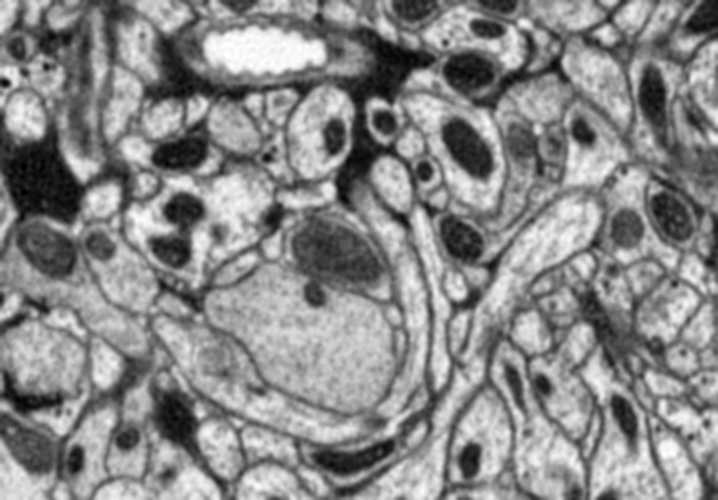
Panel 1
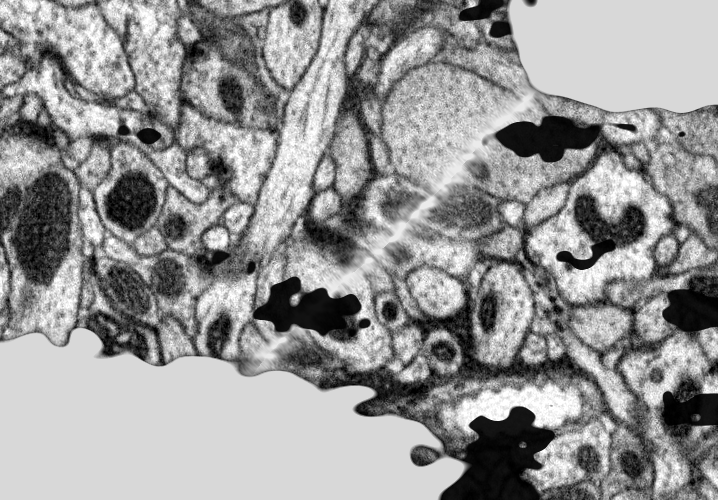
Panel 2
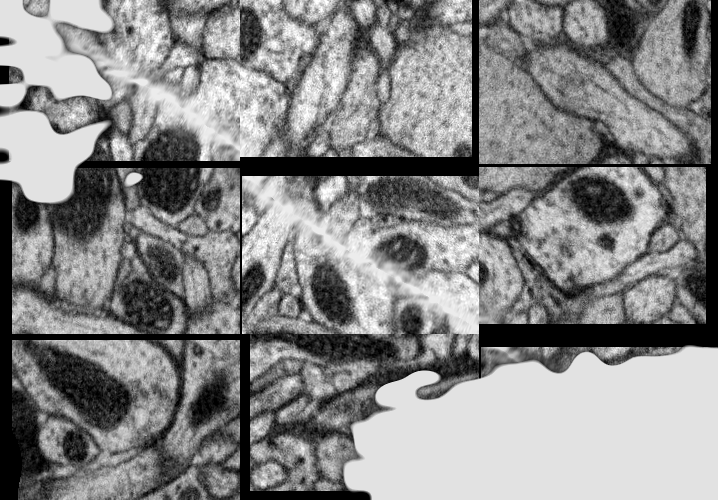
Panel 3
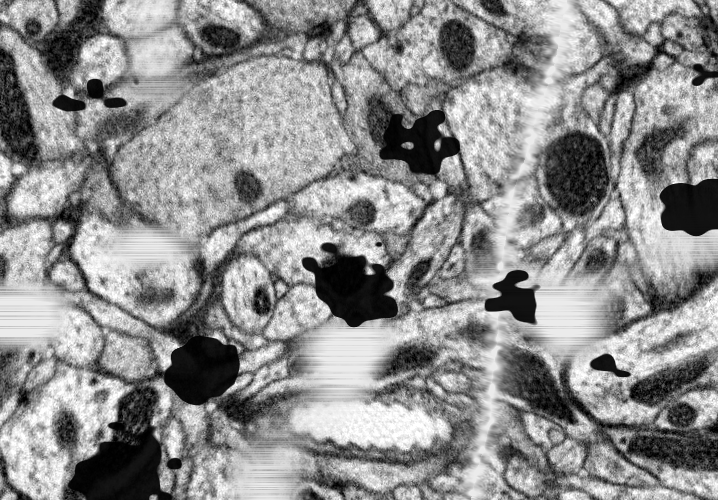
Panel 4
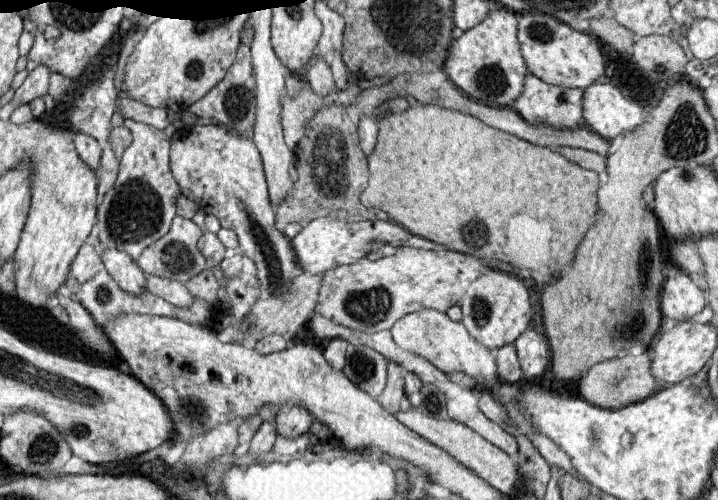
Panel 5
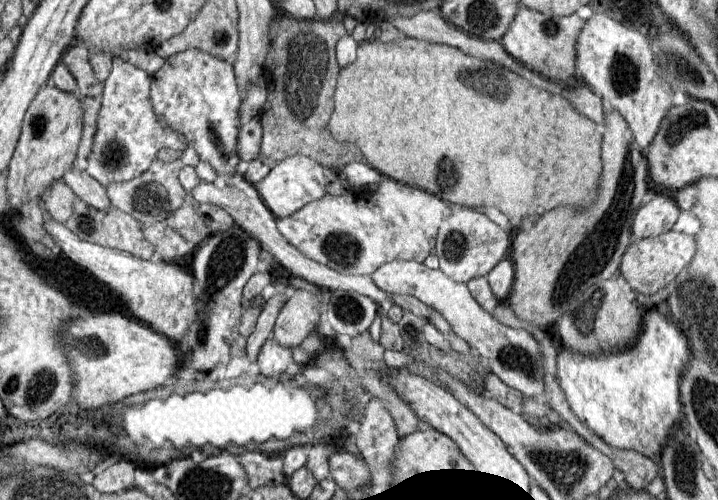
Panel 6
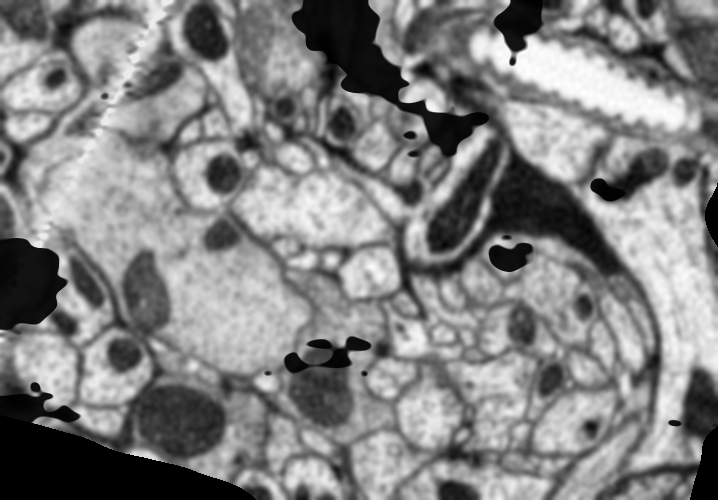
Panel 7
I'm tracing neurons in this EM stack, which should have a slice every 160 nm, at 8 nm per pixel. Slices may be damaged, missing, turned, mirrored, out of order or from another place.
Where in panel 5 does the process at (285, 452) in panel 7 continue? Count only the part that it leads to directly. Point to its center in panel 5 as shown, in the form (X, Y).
(332, 40)

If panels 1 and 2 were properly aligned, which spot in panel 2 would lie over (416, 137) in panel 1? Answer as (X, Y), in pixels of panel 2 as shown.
(402, 335)

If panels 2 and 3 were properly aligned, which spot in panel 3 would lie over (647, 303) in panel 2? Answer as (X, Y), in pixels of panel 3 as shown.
(636, 294)

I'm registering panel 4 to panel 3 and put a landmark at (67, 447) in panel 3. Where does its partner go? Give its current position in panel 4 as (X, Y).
(689, 423)

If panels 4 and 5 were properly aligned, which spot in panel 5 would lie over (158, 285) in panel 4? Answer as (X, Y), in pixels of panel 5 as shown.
(588, 314)

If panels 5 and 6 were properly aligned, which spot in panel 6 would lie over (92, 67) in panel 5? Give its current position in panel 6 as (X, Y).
(69, 4)

